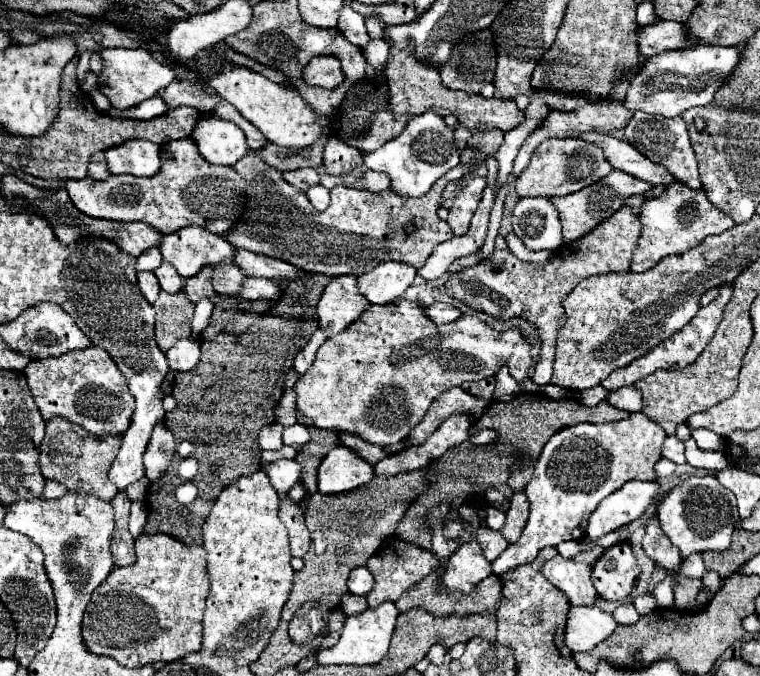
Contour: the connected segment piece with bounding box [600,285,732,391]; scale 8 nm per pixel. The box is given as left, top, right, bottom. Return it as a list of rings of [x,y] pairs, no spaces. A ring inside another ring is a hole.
[[[722,285],[718,299],[714,299],[710,305],[702,307],[702,309],[696,313],[696,317],[694,317],[686,327],[682,327],[676,335],[672,335],[670,339],[666,339],[664,343],[660,343],[656,349],[652,349],[652,351],[646,353],[644,357],[634,359],[632,365],[626,365],[626,367],[620,367],[620,369],[612,371],[600,385],[602,385],[604,389],[608,389],[608,391],[618,391],[618,389],[622,389],[622,387],[626,387],[626,385],[632,385],[632,383],[636,383],[638,379],[642,379],[642,377],[654,373],[656,369],[682,369],[682,367],[690,365],[692,361],[696,361],[698,355],[700,355],[700,353],[706,349],[706,345],[710,343],[710,339],[712,339],[712,335],[714,335],[718,323],[722,321],[724,305],[730,301],[730,297],[732,297],[730,285]]]

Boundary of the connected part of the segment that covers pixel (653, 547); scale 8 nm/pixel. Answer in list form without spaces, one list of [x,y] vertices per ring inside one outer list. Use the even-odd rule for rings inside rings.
[[[652,517],[652,519],[648,521],[642,547],[644,547],[646,555],[648,555],[652,561],[656,561],[658,565],[662,565],[668,573],[672,573],[672,575],[678,573],[680,563],[682,563],[680,553],[678,553],[678,549],[674,549],[674,545],[670,545],[670,539],[662,533],[660,523],[658,523],[656,517]]]

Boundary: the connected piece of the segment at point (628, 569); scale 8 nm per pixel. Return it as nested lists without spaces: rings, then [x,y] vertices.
[[[616,543],[604,551],[592,569],[592,583],[600,597],[618,601],[630,595],[640,569],[632,547],[628,543]]]

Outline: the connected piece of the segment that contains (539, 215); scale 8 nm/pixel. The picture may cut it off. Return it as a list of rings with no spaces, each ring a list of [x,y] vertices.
[[[546,197],[520,199],[512,213],[512,225],[514,233],[530,251],[558,249],[564,243],[558,211]]]

